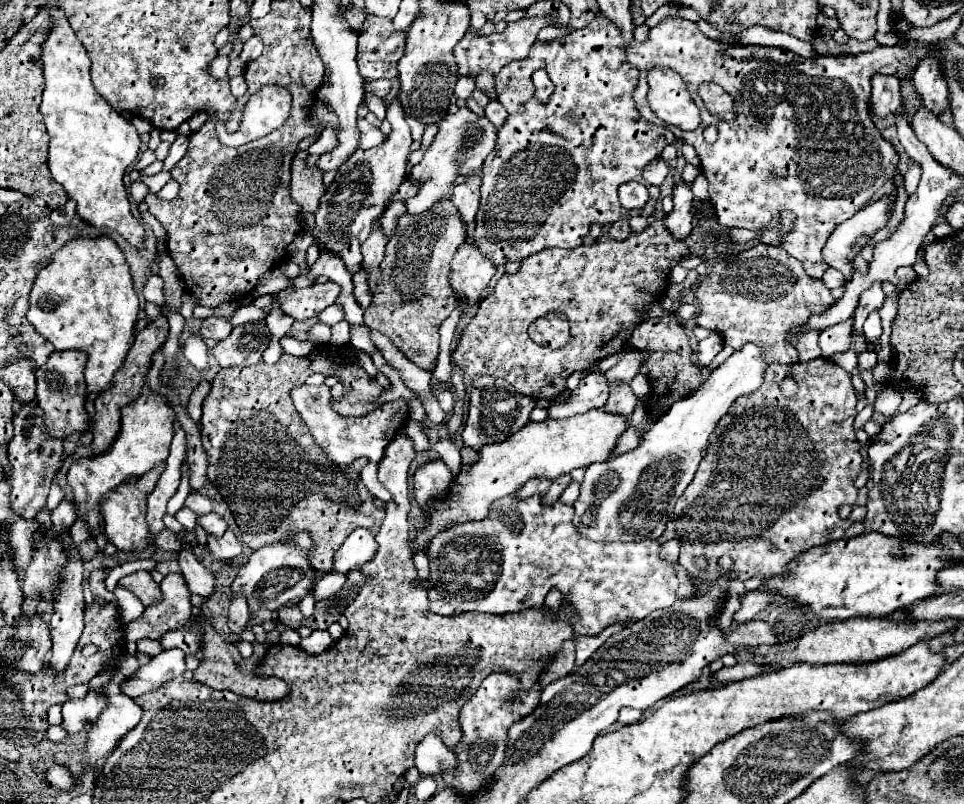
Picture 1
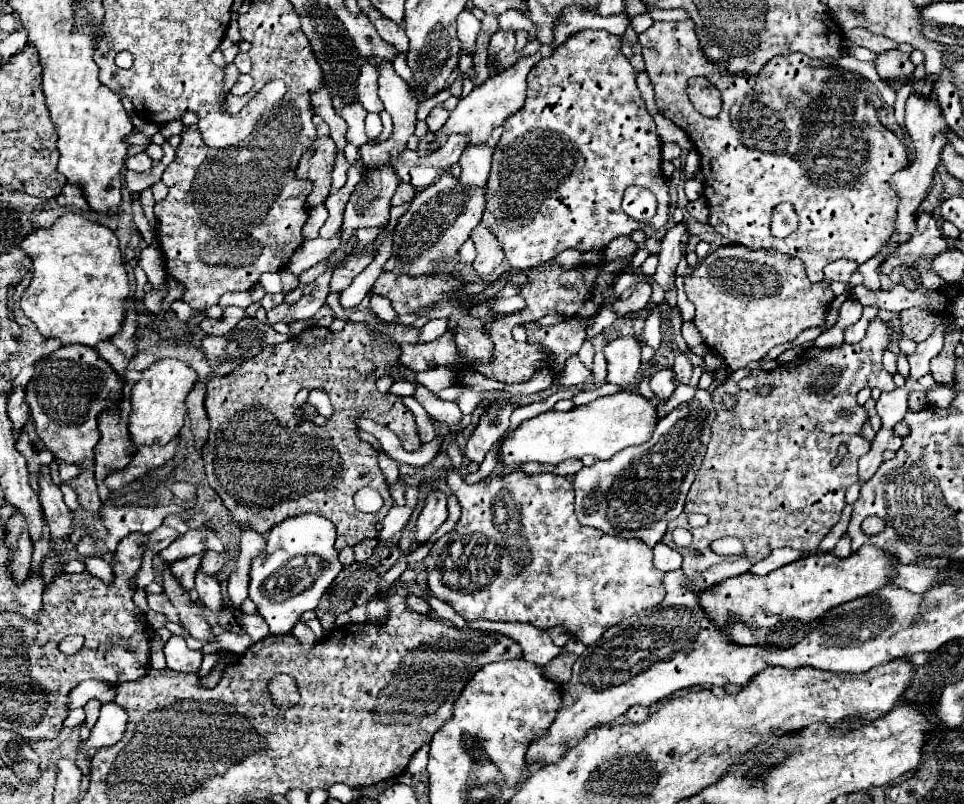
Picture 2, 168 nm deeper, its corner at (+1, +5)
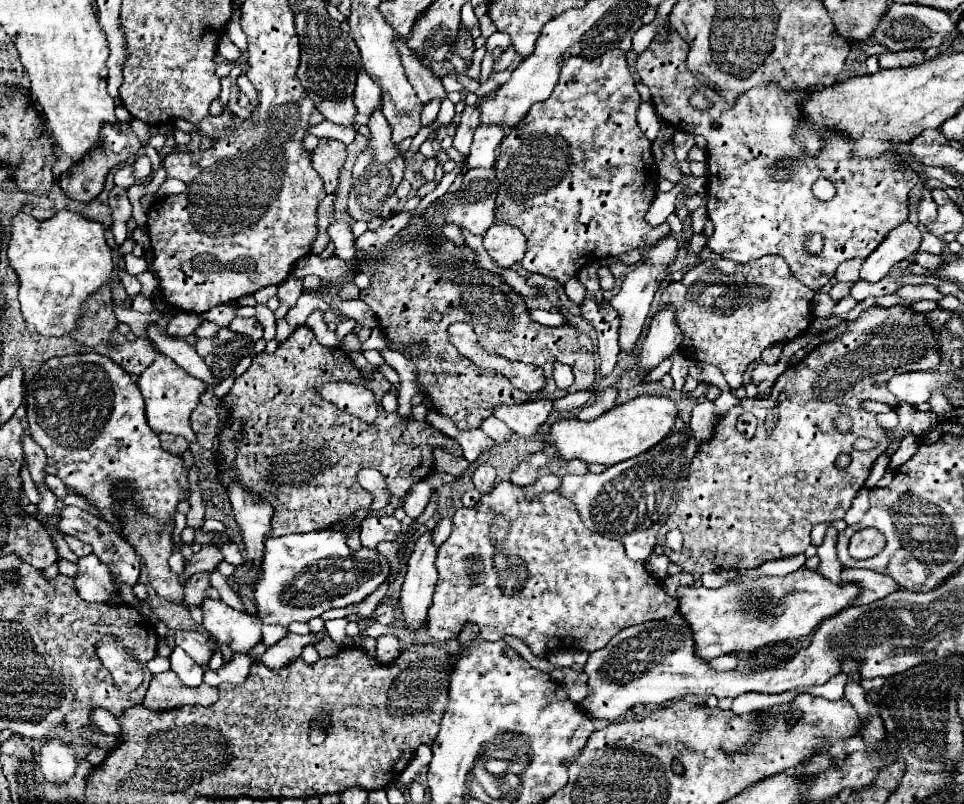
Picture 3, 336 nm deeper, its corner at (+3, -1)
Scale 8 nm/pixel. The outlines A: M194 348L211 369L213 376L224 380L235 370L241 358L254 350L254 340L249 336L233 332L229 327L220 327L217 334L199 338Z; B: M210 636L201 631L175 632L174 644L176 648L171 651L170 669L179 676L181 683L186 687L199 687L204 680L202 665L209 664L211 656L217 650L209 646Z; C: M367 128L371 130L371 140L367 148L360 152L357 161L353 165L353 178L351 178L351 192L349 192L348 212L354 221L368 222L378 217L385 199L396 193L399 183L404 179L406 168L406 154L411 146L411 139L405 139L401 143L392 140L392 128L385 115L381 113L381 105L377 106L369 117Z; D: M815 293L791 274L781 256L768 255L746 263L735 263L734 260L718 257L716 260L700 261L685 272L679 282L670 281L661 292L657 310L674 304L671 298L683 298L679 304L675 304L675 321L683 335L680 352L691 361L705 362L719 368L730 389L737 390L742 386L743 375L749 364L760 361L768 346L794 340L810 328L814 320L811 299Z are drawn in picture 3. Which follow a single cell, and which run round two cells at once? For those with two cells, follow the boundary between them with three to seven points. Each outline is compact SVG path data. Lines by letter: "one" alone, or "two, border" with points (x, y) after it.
A: one
B: two, border (176, 646), (178, 645), (201, 665)
C: one
D: one

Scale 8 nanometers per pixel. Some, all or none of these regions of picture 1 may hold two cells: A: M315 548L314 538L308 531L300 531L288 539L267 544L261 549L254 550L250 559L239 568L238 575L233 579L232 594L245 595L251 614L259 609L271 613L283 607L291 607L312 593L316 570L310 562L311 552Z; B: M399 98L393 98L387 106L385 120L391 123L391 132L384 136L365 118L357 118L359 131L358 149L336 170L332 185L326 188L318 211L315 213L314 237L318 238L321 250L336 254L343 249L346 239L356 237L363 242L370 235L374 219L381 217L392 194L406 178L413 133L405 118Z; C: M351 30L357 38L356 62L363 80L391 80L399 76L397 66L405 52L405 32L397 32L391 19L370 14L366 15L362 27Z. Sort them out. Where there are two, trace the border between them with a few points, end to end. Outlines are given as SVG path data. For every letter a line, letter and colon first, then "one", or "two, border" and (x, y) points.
A: one
B: two, border (387, 136), (380, 144), (365, 149), (358, 149)
C: one

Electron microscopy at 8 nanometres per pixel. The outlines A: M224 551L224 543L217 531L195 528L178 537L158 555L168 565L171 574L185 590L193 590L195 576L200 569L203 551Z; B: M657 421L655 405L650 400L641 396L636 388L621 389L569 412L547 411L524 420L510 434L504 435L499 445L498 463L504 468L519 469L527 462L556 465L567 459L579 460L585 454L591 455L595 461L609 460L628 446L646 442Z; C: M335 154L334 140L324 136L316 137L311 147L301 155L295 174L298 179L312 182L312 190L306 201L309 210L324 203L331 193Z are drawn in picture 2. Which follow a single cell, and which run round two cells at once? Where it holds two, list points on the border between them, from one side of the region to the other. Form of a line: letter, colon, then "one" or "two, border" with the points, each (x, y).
A: two, border (202, 553), (191, 554), (167, 564)
B: one
C: one

